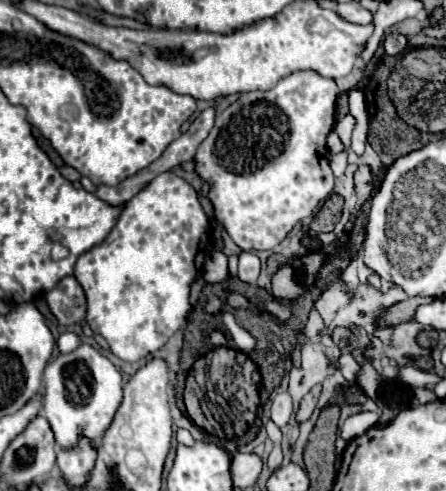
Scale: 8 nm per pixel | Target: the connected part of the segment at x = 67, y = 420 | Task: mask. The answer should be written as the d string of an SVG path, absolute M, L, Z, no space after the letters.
M82 343L76 351L58 355L46 365L44 371L44 397L42 411L52 425L56 443L64 449L78 443L80 437L92 437L94 445L100 443L102 433L112 423L112 417L122 401L122 375L92 345Z

